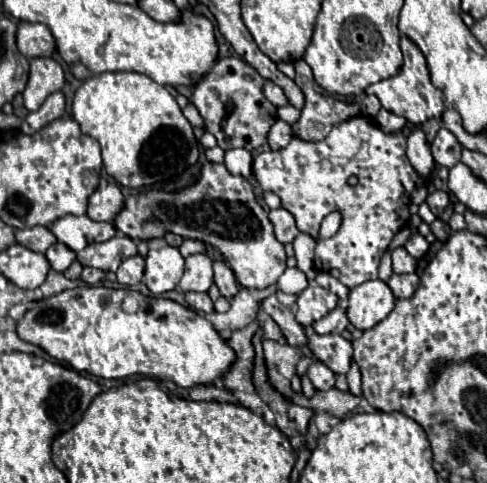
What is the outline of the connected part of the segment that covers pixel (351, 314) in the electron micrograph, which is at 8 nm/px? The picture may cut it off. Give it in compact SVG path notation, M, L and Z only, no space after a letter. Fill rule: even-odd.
M368 280L348 292L346 316L358 330L368 330L394 308L394 294L382 280Z

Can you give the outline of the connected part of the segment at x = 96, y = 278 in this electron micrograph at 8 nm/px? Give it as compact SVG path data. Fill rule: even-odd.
M84 268L82 270L82 280L86 284L98 284L100 280L104 280L104 272L98 268Z

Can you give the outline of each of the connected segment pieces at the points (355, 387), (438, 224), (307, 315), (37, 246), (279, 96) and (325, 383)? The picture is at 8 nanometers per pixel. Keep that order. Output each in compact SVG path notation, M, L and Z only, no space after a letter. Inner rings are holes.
M352 362L350 372L346 374L346 378L348 378L350 392L352 392L354 396L362 396L362 390L360 390L360 370L358 370L358 364L356 364L356 362Z
M436 218L436 220L430 224L430 230L432 230L432 234L434 234L440 242L444 242L444 240L450 236L450 226L448 226L446 222L442 222L440 218Z
M310 282L310 286L298 294L296 300L296 320L308 328L320 318L324 318L338 303L338 296L320 288L316 282Z
M32 226L16 230L16 240L26 248L44 254L56 242L56 236L46 226Z
M266 82L266 86L264 86L264 96L266 96L274 106L286 106L286 104L288 104L286 94L284 94L274 82Z
M314 360L314 362L310 364L310 368L308 368L306 374L308 374L308 378L312 380L312 384L314 384L316 390L330 390L330 388L334 388L336 376L334 376L334 372L330 372L330 368L326 368L322 362Z

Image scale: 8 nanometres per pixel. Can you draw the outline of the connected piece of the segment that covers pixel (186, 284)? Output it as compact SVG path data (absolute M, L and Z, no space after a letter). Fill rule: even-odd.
M192 254L186 258L186 270L180 280L184 292L208 292L212 286L212 260L204 254Z

